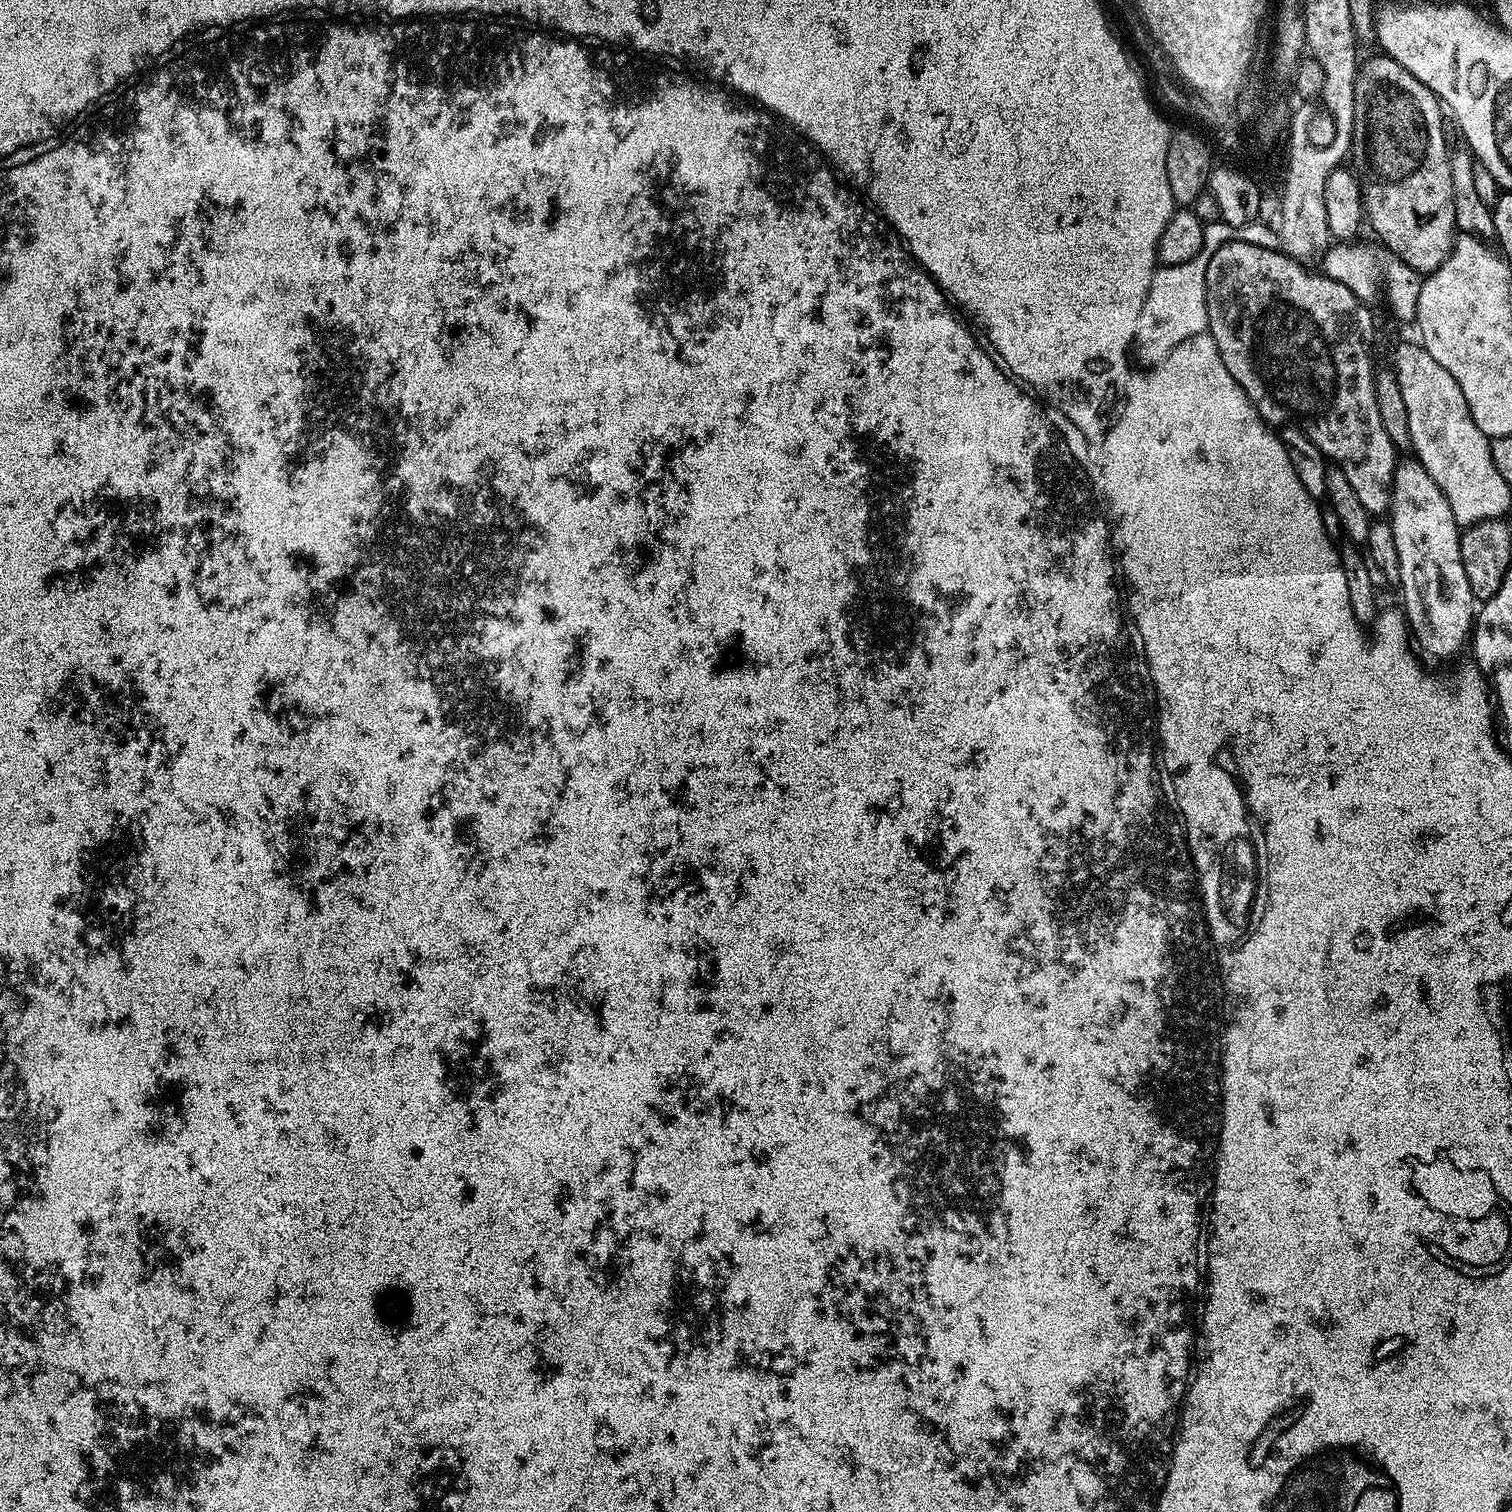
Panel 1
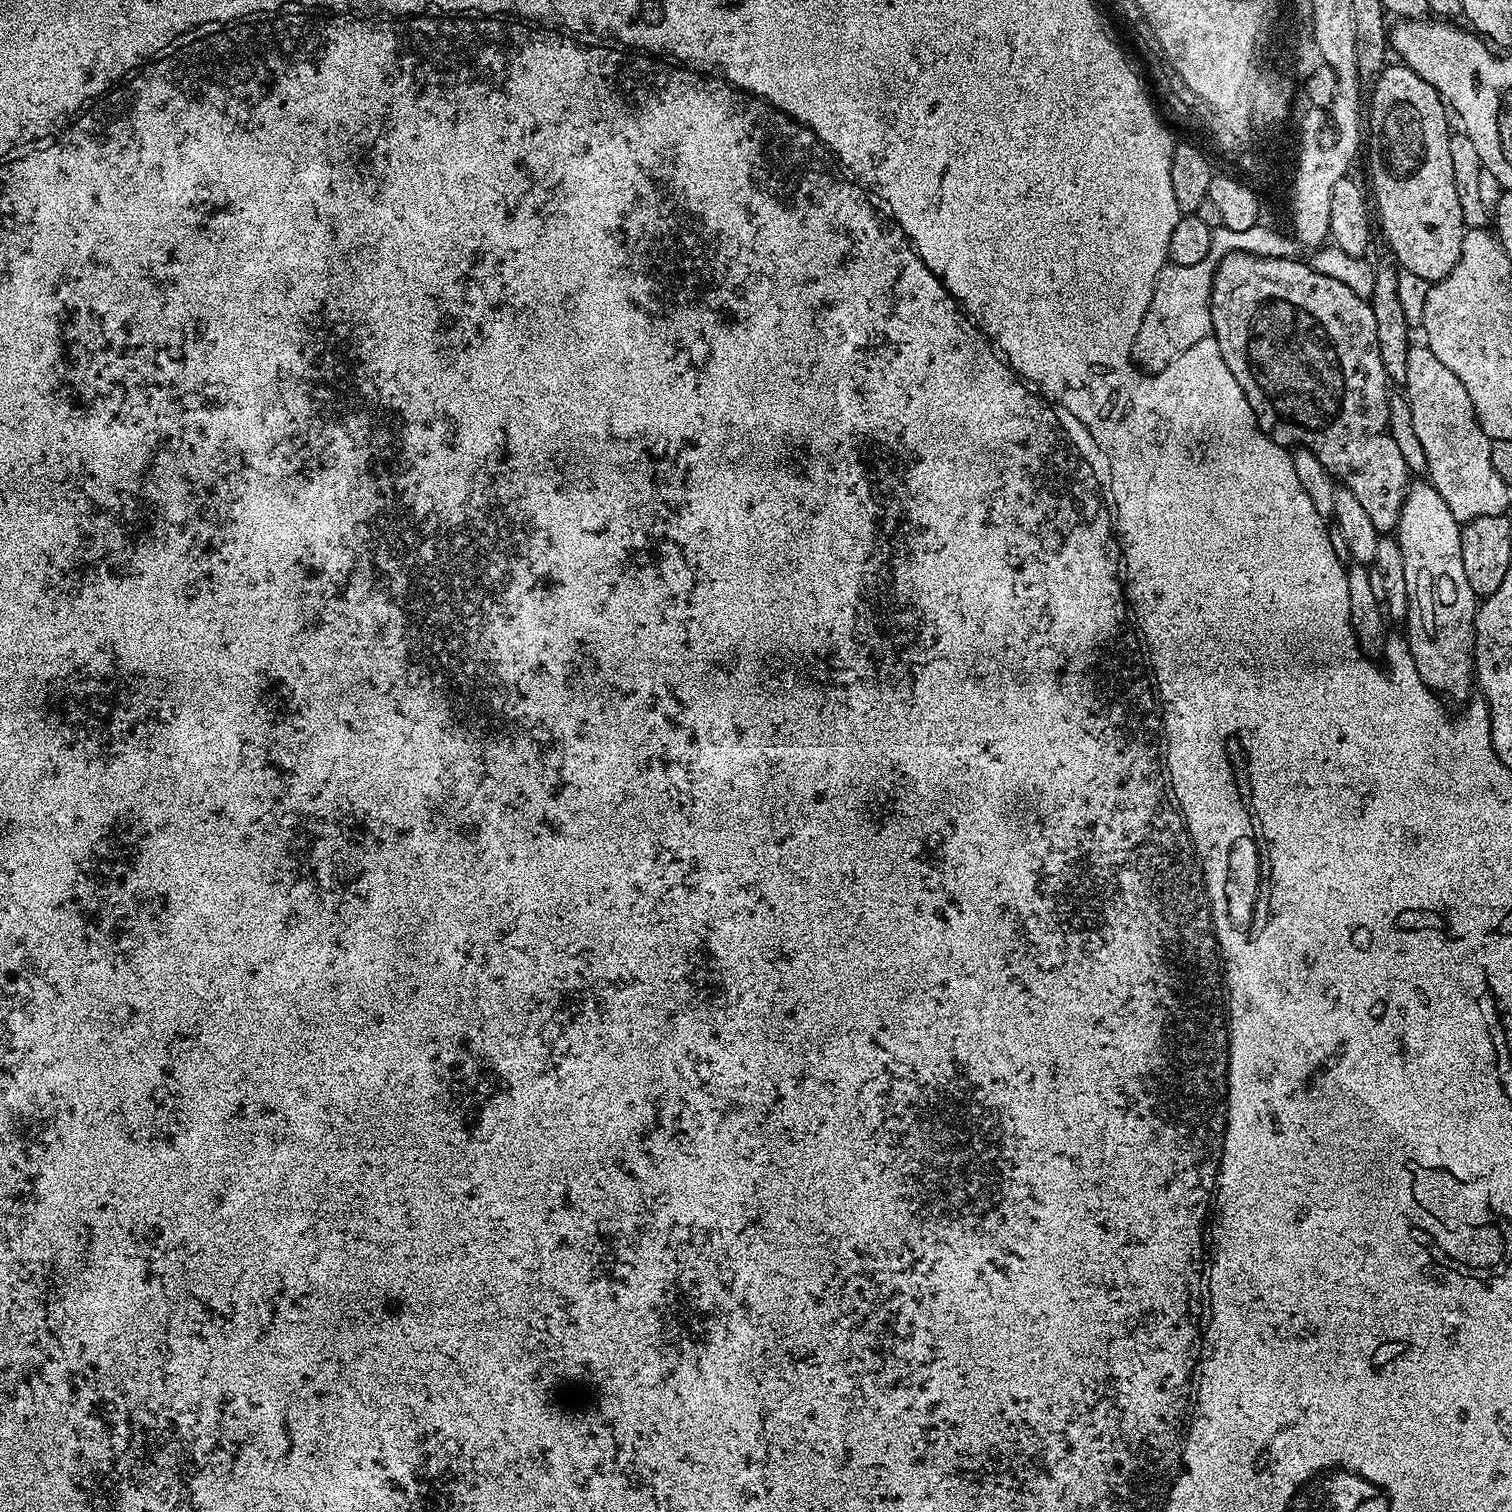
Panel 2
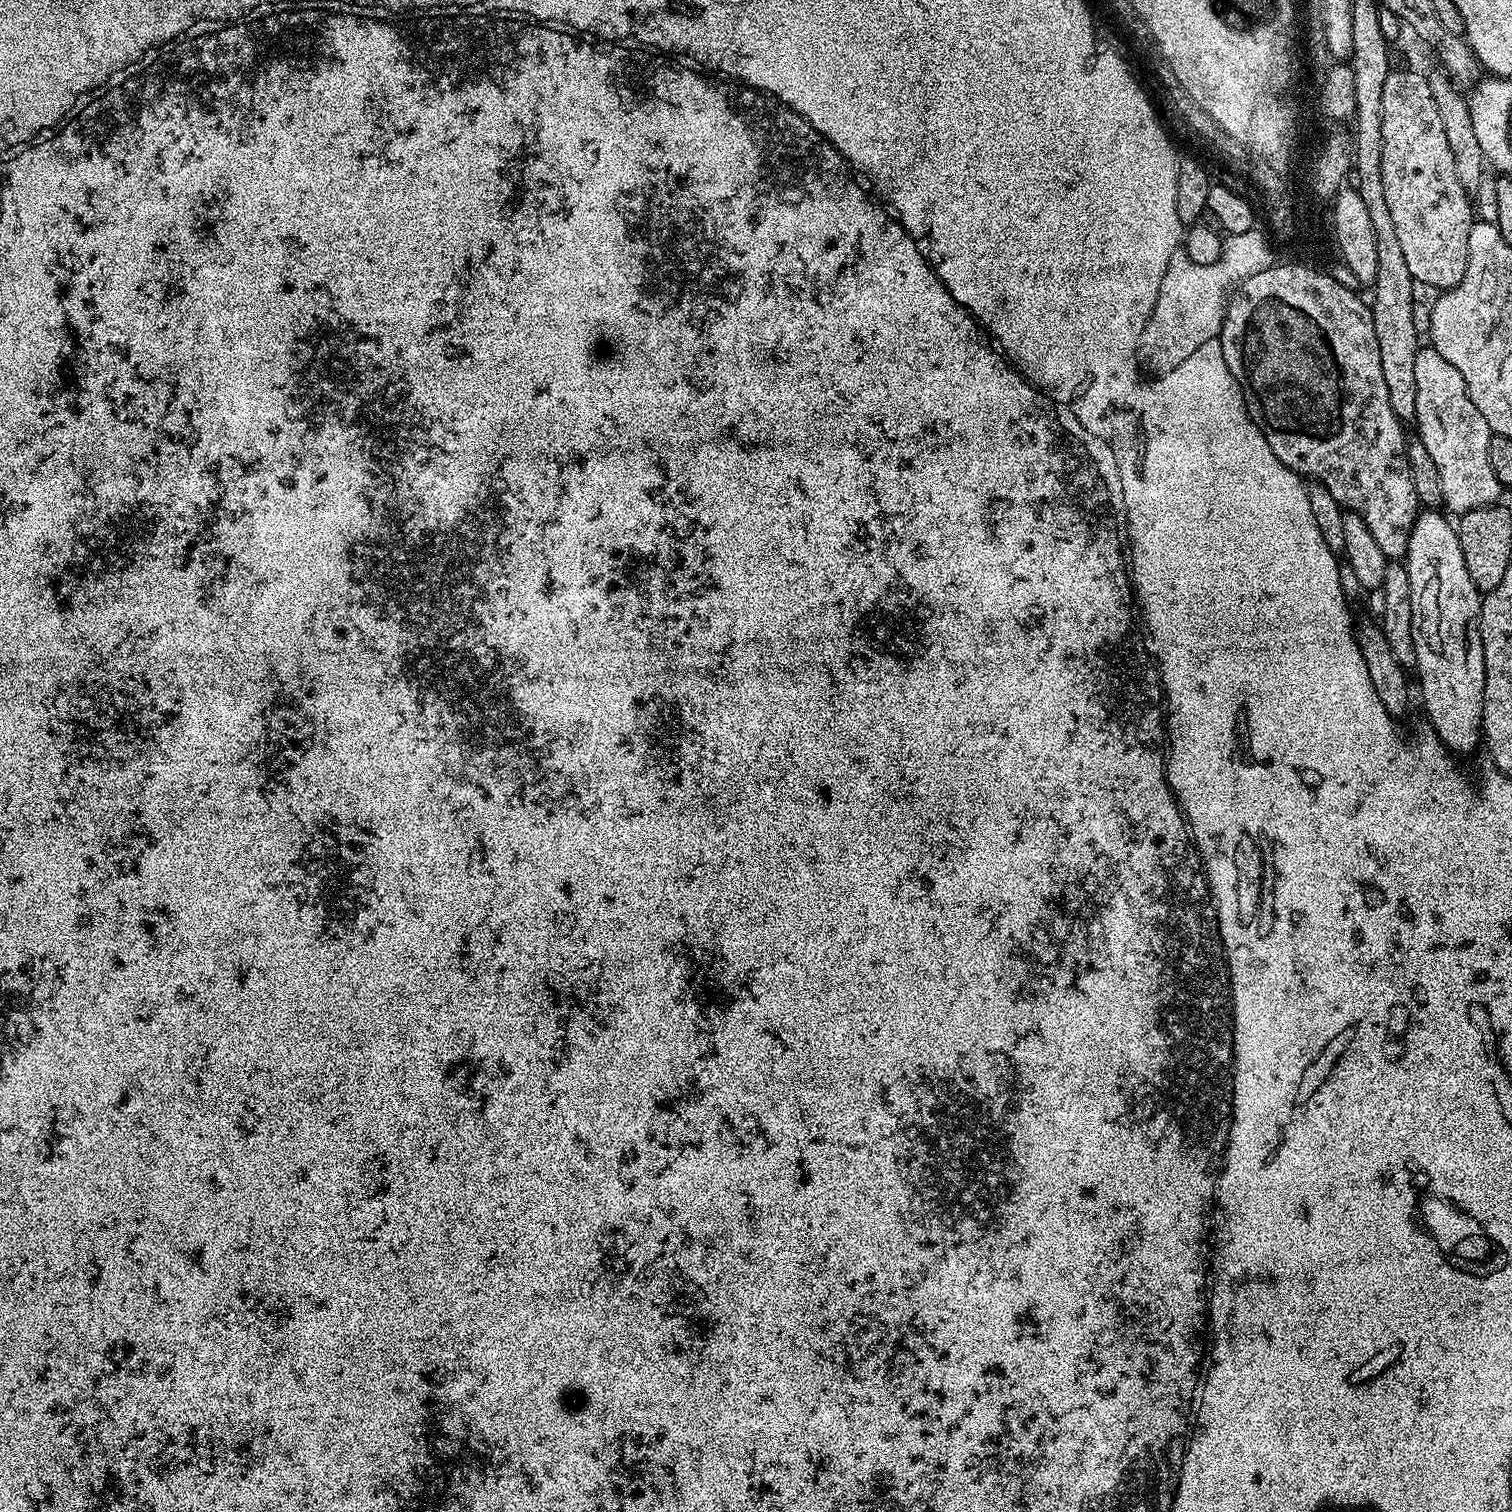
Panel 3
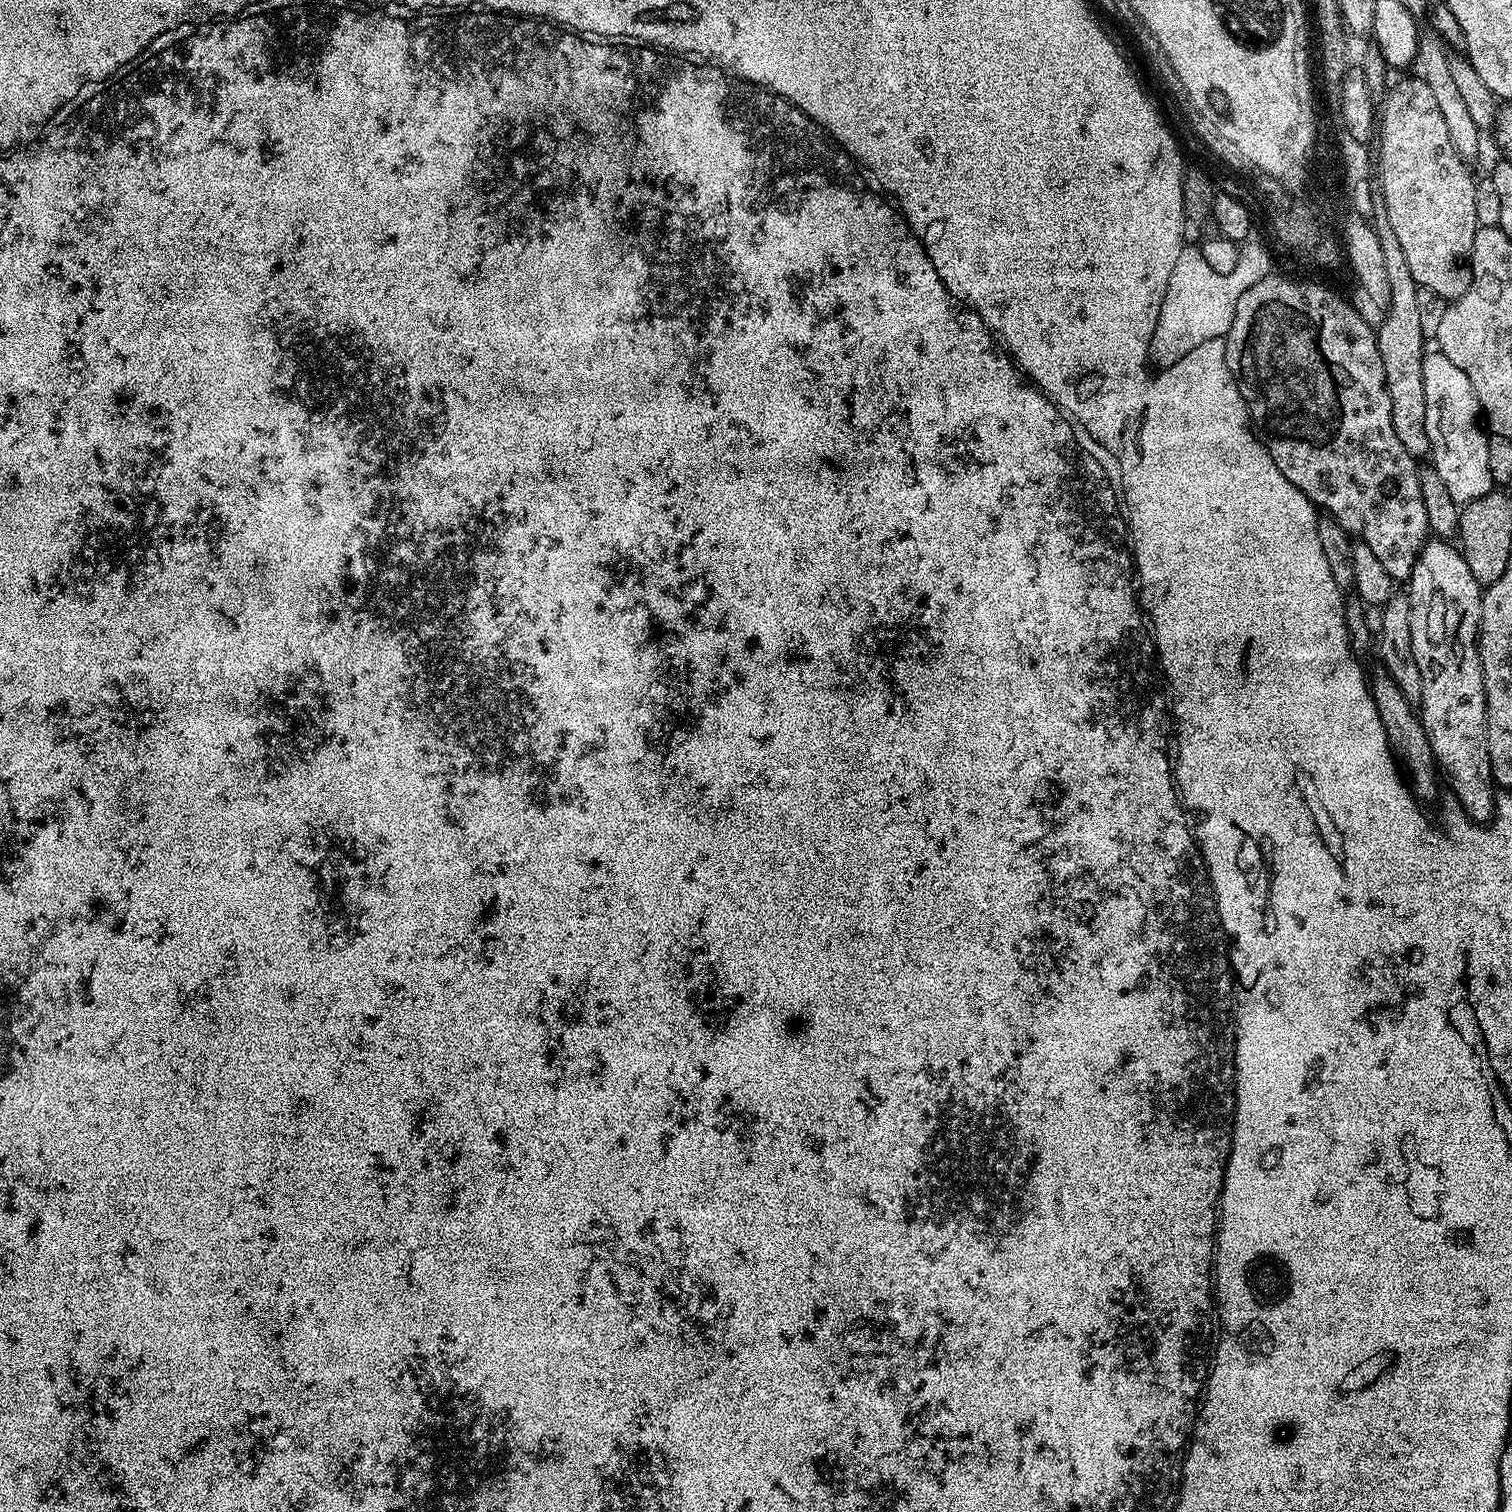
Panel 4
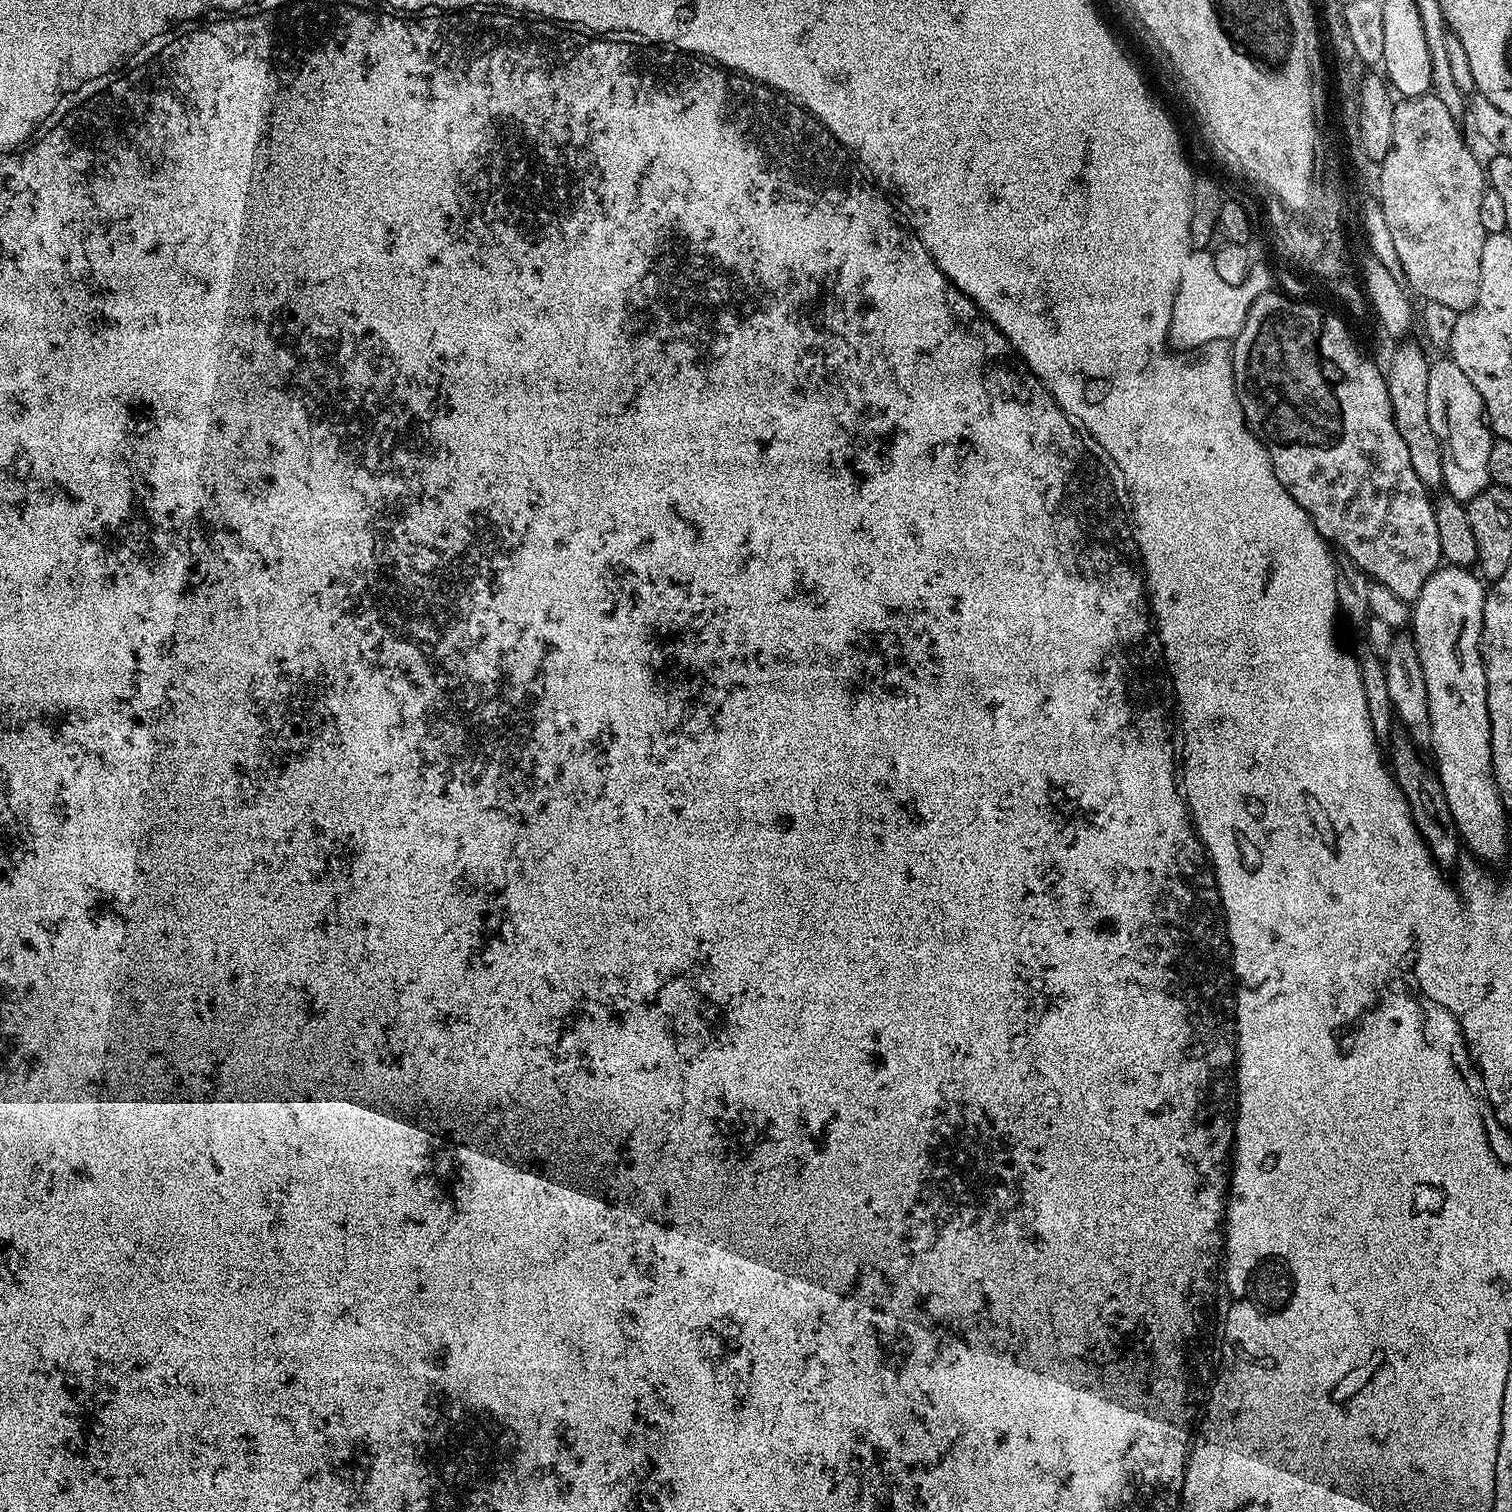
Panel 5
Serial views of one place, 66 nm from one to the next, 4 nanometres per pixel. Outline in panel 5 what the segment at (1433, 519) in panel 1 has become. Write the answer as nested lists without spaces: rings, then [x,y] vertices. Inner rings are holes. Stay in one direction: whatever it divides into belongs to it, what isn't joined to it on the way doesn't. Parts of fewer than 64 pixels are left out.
[[[1441,566],[1429,574],[1418,598],[1410,608],[1410,635],[1416,642],[1418,658],[1422,662],[1422,674],[1426,674],[1426,698],[1430,706],[1430,738],[1432,739],[1430,751],[1434,761],[1436,777],[1442,782],[1442,790],[1446,794],[1446,806],[1450,806],[1450,814],[1454,818],[1456,828],[1460,831],[1460,838],[1465,849],[1468,848],[1480,860],[1500,860],[1508,852],[1508,820],[1509,813],[1504,811],[1504,803],[1492,776],[1492,739],[1490,738],[1490,714],[1488,713],[1488,695],[1486,694],[1486,670],[1484,660],[1480,656],[1480,635],[1482,634],[1482,614],[1484,613],[1484,597],[1486,584],[1475,571],[1455,566]]]

